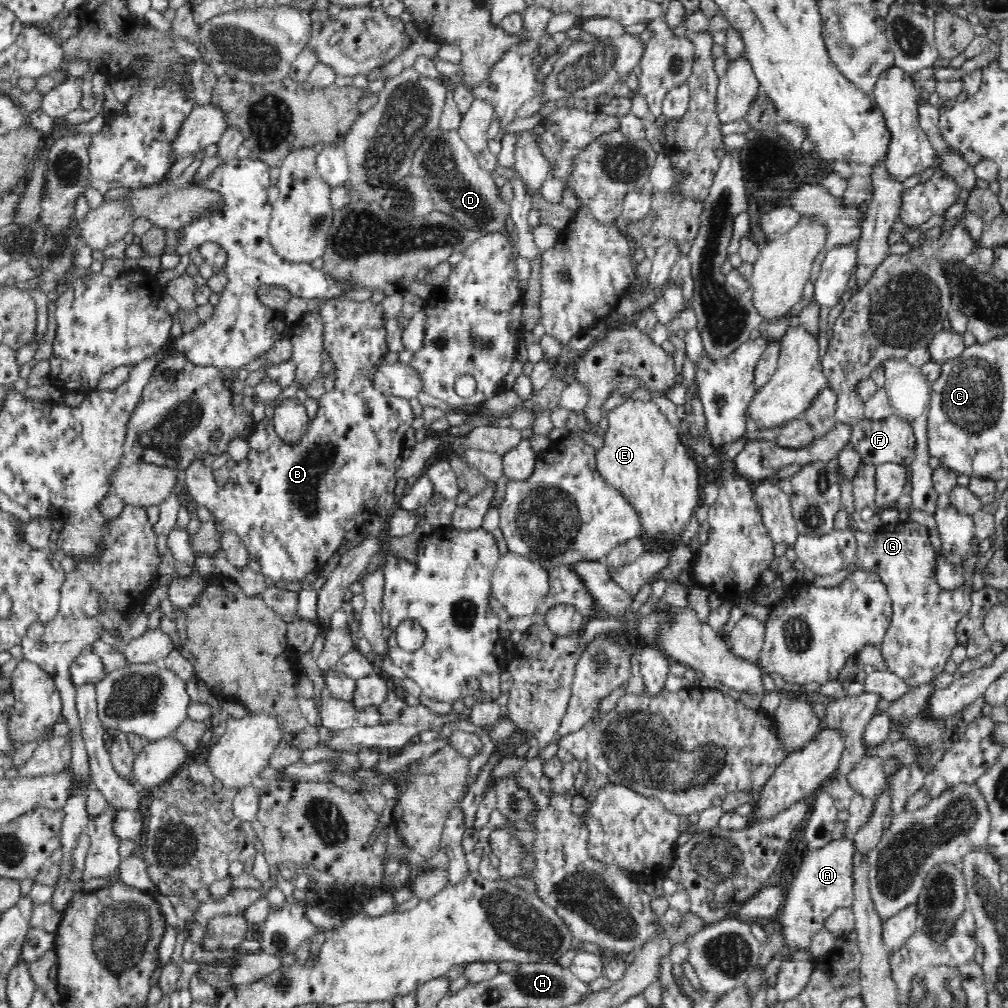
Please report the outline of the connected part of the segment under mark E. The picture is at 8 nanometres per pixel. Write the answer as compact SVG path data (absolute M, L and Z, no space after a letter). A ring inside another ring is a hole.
M626 396L624 402L610 408L607 414L608 426L603 434L602 446L595 450L595 463L602 478L608 485L622 492L623 496L643 516L645 534L642 536L649 543L662 546L682 535L691 520L694 509L700 500L700 482L698 481L697 463L682 438L668 417L660 411L660 406L653 400L634 400Z

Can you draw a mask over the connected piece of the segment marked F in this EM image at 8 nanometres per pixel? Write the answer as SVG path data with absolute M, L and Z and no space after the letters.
M896 414L882 420L862 419L851 430L849 444L860 454L863 464L876 466L893 462L906 467L916 458L916 441L912 425L904 417Z

